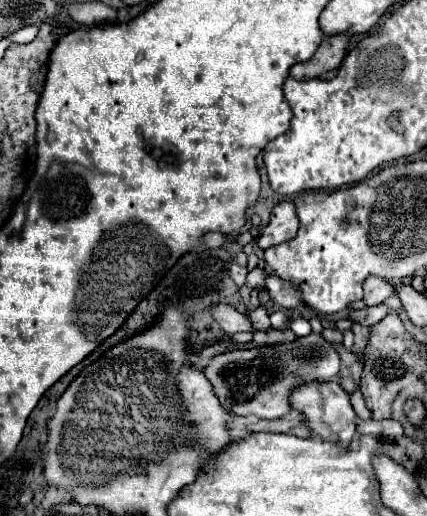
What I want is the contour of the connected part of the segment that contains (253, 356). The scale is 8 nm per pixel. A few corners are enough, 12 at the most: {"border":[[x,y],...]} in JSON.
{"border":[[312,332],[224,352],[204,368],[238,416],[276,420],[330,382],[338,344]]}

